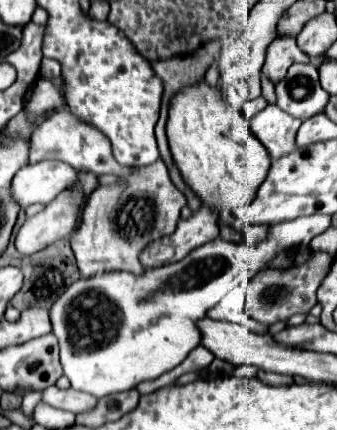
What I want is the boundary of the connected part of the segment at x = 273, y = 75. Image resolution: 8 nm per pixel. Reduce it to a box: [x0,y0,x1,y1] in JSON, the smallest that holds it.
[261,36,309,84]

